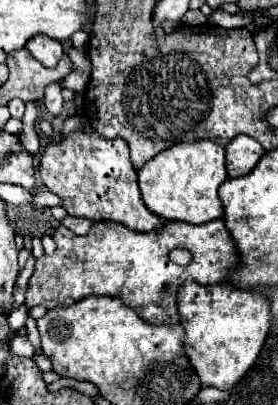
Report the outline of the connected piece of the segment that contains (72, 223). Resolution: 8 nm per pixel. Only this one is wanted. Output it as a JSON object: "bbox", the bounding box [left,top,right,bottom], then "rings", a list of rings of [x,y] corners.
{"bbox":[62,216,94,236],"rings":[[[66,216],[66,218],[62,220],[62,224],[64,224],[68,230],[72,230],[74,234],[78,234],[78,236],[88,234],[90,228],[94,226],[92,220],[88,220],[88,218],[74,218],[74,216]]]}

